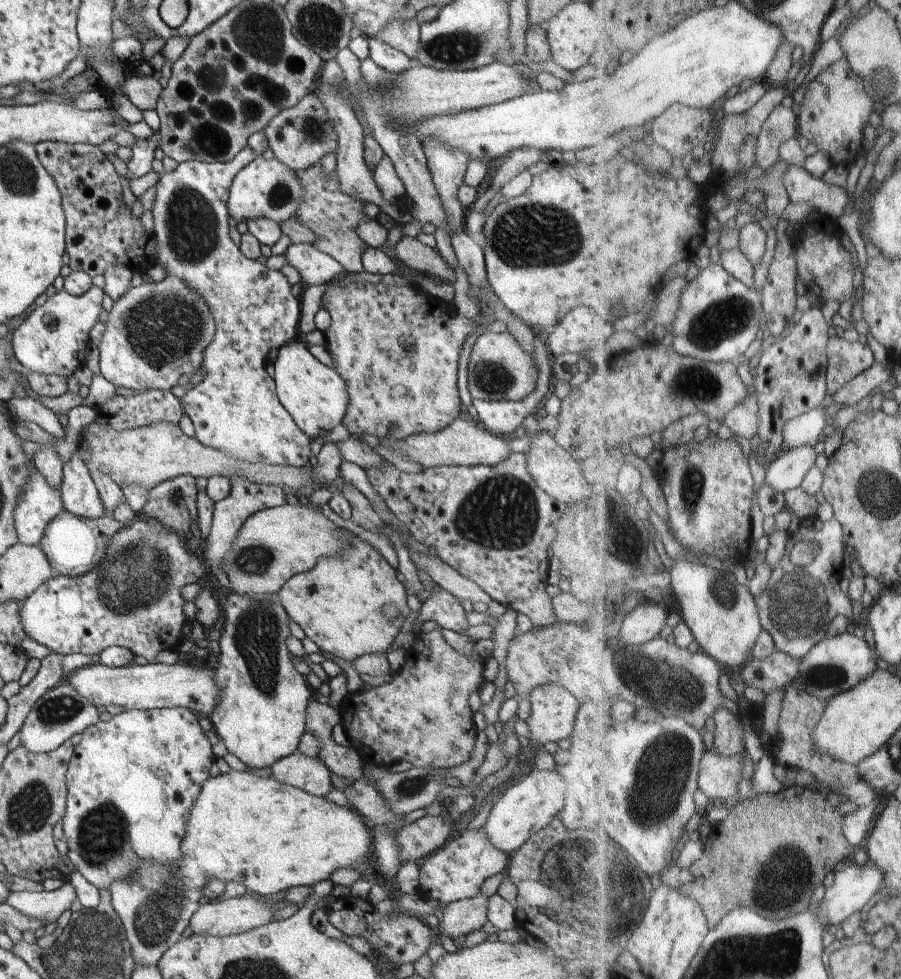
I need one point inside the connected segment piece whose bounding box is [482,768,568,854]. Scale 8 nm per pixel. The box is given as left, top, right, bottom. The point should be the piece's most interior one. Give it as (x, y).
(524, 809)

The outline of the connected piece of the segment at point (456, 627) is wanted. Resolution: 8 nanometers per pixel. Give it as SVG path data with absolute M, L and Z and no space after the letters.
M434 583L431 595L422 602L418 617L413 625L420 626L428 620L434 620L444 628L461 633L462 630L466 630L470 626L466 614L467 612L464 611L459 599Z

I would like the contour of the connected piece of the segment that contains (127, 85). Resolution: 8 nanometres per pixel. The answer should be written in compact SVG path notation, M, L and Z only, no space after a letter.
M127 71L121 91L140 110L155 110L161 90L158 80L151 77L138 77L136 73Z

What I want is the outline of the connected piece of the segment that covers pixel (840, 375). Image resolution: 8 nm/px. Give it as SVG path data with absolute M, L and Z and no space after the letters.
M840 331L829 342L829 394L833 396L851 380L870 370L878 360L867 344L846 340Z

